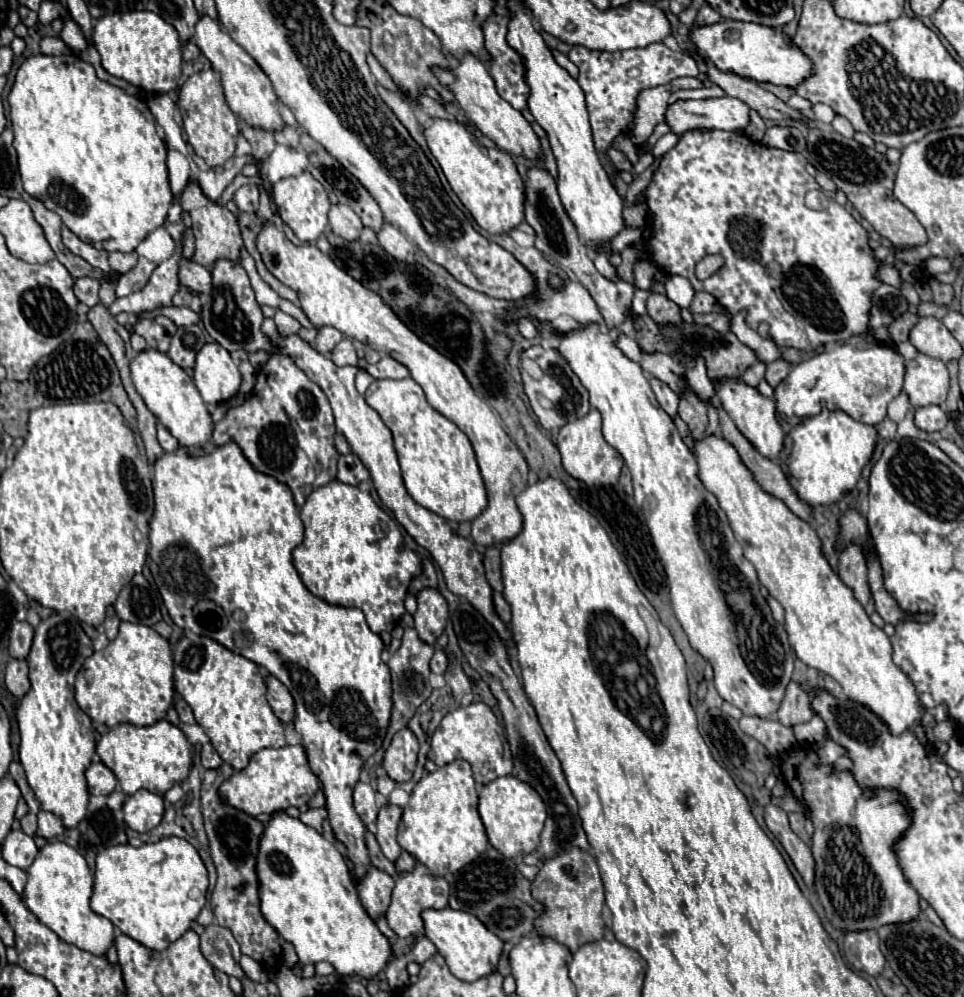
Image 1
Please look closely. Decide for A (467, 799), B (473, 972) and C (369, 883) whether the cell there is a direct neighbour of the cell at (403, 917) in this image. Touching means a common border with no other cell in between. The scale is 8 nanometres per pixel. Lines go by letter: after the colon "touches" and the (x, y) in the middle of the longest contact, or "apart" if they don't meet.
A: touches (429, 869)
B: touches (426, 909)
C: touches (390, 896)

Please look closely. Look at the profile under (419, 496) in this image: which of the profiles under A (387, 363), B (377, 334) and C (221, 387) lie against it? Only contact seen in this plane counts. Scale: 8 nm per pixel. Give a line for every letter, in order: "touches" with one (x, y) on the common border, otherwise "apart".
A: touches (392, 378)
B: touches (463, 433)
C: apart

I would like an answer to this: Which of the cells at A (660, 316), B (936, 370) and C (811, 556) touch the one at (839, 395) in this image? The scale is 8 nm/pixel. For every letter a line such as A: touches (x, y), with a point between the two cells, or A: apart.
A: apart
B: touches (903, 376)
C: apart

